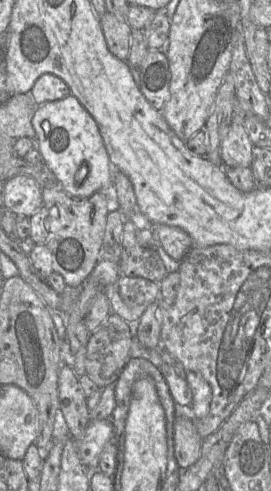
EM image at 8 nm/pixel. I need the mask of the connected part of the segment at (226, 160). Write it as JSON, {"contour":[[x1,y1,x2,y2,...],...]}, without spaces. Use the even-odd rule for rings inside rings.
{"contour":[[233,114,229,131,220,147,223,166,251,168,254,159,253,148,254,145,251,143,244,126,236,120,236,115]]}

